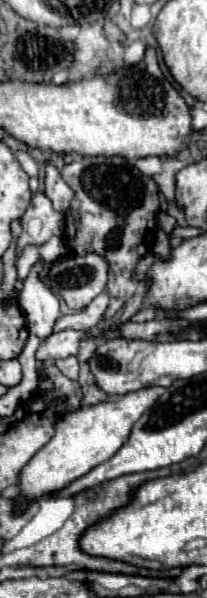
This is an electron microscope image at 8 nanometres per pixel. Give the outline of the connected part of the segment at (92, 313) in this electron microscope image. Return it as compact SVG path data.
M102 292L102 294L96 296L84 310L74 312L74 314L66 314L66 316L58 318L56 324L54 324L54 332L66 330L66 328L90 332L92 328L96 328L96 324L98 324L98 320L102 318L106 306L108 306L108 294Z

